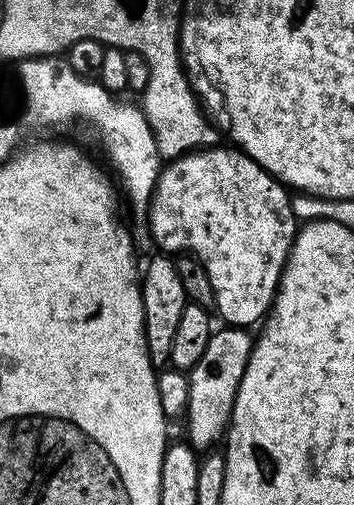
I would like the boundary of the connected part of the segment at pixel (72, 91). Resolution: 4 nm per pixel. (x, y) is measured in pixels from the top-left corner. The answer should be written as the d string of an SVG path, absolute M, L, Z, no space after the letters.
M54 55L51 57L30 57L28 59L22 60L20 62L19 68L21 68L21 93L25 96L25 121L29 125L73 125L76 121L82 121L85 125L90 125L91 128L97 132L97 137L101 140L101 145L105 148L105 157L107 160L113 164L112 172L115 174L117 172L116 180L119 182L121 180L120 188L123 190L125 188L125 193L129 196L129 201L133 204L133 209L137 213L144 214L149 207L149 200L153 197L153 188L155 187L155 183L157 182L157 176L161 174L161 170L163 168L163 159L160 155L157 154L157 148L155 147L155 135L151 131L151 127L147 123L147 119L145 118L145 113L140 109L136 104L128 105L125 101L116 101L118 99L112 92L109 92L98 83L96 80L80 77L78 73L70 67L68 60L62 59L60 56Z

